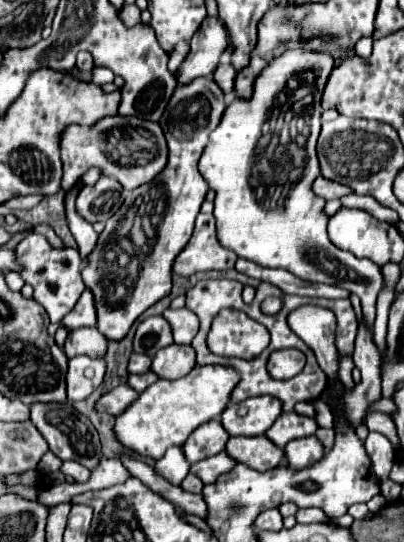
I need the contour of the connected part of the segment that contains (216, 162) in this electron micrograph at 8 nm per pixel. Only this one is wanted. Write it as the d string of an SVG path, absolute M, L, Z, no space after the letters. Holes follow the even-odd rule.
M293 48L293 50L285 50L285 54L281 54L281 56L277 56L277 58L275 58L275 60L273 60L273 62L269 62L269 64L267 64L267 66L265 66L265 70L261 70L261 74L259 74L259 76L257 76L257 78L255 78L255 82L253 82L253 98L233 98L233 102L231 102L231 104L229 104L229 106L227 106L227 110L225 110L225 114L223 114L223 118L221 118L221 122L219 122L219 126L217 126L217 128L215 128L215 130L213 130L213 134L211 134L211 136L209 136L209 144L207 144L207 148L205 148L205 150L203 150L203 156L201 156L201 160L199 160L199 172L201 172L201 176L203 176L203 178L205 178L205 180L207 180L207 184L209 184L209 188L211 188L211 190L215 190L215 194L217 194L217 196L215 196L215 218L217 218L217 238L219 238L219 242L221 242L221 244L223 244L223 246L225 246L225 248L229 248L229 250L233 250L233 252L235 252L235 254L237 254L237 256L241 256L241 258L249 258L249 260L251 260L251 262L257 262L257 264L259 264L259 266L265 266L265 268L283 268L283 270L289 270L289 272L291 272L291 274L295 274L295 276L297 276L297 278L301 278L301 280L309 280L309 282L323 282L323 284L331 284L331 286L339 286L339 288L345 288L345 290L349 290L349 292L353 292L353 294L357 294L357 296L359 296L359 298L361 298L361 306L363 306L363 314L365 314L365 322L371 322L371 324L373 324L373 320L375 320L375 300L377 300L377 294L379 294L379 290L381 290L381 284L383 284L383 274L381 274L381 268L379 268L379 266L377 266L377 264L373 264L373 262L371 262L371 260L367 260L367 258L363 258L363 260L359 260L359 258L355 258L355 256L353 256L353 254L349 254L349 252L345 252L345 250L339 250L339 248L337 248L337 246L333 246L333 242L331 242L331 240L329 240L329 236L327 236L327 222L329 222L329 216L327 216L327 214L325 214L325 212L323 212L323 206L325 206L325 200L323 200L323 198L321 198L321 196L317 196L317 194L315 194L315 192L313 192L313 190L311 190L311 184L313 184L313 180L315 180L315 178L317 178L317 176L321 176L321 170L319 170L319 160L317 160L317 152L315 152L315 144L317 144L317 136L319 136L319 130L321 130L321 122L319 122L319 114L321 114L321 108L319 108L319 96L317 96L317 100L315 100L315 94L319 94L319 92L321 92L321 90L323 90L323 86L325 86L325 82L327 82L327 76L329 76L329 74L331 74L331 70L333 70L333 66L335 66L335 58L333 58L333 54L325 54L325 52L313 52L313 50L301 50L301 48ZM305 68L311 68L311 70L313 70L313 72L315 72L315 74L317 74L317 80L315 80L315 74L313 74L313 80L311 80L311 86L309 86L309 88L305 88L305 90L303 90L303 94L297 94L297 88L295 88L295 90L289 90L289 88L287 88L287 86L285 86L285 84L289 84L289 82L287 82L287 80L289 80L289 78L291 78L291 80L295 80L295 72L297 72L297 70L305 70ZM287 104L289 104L289 106L291 106L291 108L289 108L289 110L293 110L293 112L291 112L291 114L299 114L299 116L307 116L307 118L309 118L309 122L311 122L311 134L309 134L309 140L307 140L307 168L305 168L305 172L303 172L303 178L301 178L301 182L297 182L297 184L295 184L295 186L293 186L293 188L291 188L291 190L289 190L289 196L287 196L287 200L285 200L285 168L283 168L283 164L285 164L285 156L283 156L283 154L281 154L281 150L279 150L279 152L277 152L277 150L261 150L261 148L285 148L285 106L287 106ZM275 162L277 162L277 164L279 164L279 168L273 168L273 164L275 164Z

